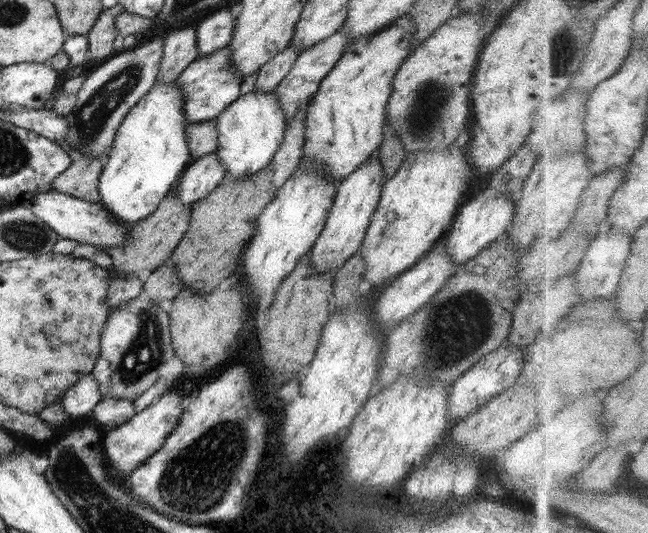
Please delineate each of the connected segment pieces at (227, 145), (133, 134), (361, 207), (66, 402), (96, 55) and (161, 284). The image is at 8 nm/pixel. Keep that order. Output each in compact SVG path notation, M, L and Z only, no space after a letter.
M250 91L240 95L230 103L215 119L215 128L219 132L217 155L223 162L225 178L238 180L246 175L256 174L271 164L274 154L282 144L287 128L286 118L274 91Z
M177 80L156 82L126 114L116 131L111 149L104 159L98 192L102 206L123 225L130 226L146 218L170 194L190 163L185 135L186 118L183 90Z
M374 152L366 162L362 163L362 166L346 175L346 178L337 184L337 193L324 228L310 250L313 272L322 274L326 271L336 272L348 258L359 250L380 200L383 178L385 178L385 172L382 161Z
M92 373L82 375L82 378L64 394L63 400L60 401L73 420L86 416L103 400L98 390L98 382L94 378Z
M121 4L104 9L90 29L87 35L89 50L92 53L91 60L104 60L114 53L114 41L120 34L115 27L115 18L124 11Z
M170 260L152 271L143 290L154 302L172 300L183 289L183 282L178 276L176 265Z

